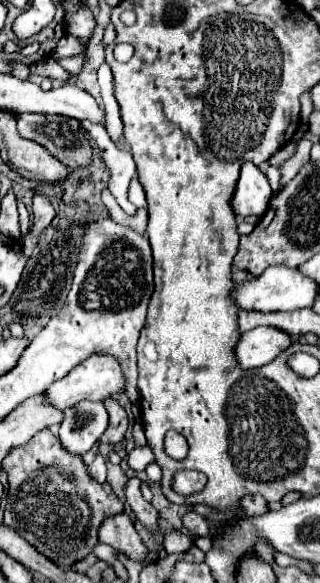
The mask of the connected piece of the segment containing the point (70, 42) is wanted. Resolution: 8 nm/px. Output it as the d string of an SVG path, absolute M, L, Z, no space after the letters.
M67 34L67 36L63 36L63 38L59 40L59 44L57 44L57 48L53 50L51 58L59 60L59 58L69 58L69 56L79 56L79 52L85 52L85 50L83 50L83 44L81 44L77 38L73 38L71 34Z

